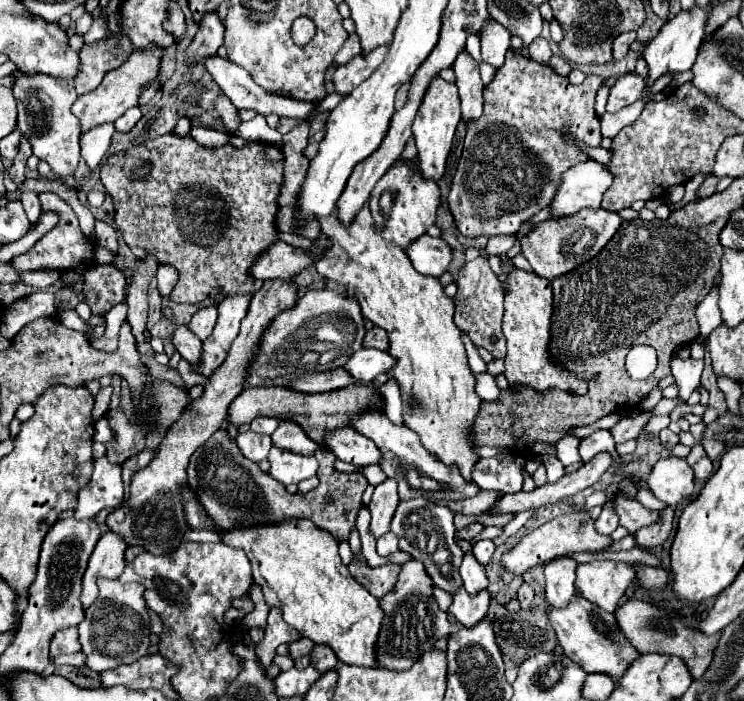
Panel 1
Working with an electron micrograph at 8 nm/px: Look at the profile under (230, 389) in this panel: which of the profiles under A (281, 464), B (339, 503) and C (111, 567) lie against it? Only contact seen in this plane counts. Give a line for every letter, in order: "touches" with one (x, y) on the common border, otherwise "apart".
A: apart
B: touches (195, 451)
C: touches (118, 535)

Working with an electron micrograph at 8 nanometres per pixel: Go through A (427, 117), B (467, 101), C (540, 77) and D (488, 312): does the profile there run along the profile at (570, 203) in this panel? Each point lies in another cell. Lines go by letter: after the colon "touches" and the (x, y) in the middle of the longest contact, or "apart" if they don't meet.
A: apart
B: apart
C: touches (561, 177)
D: apart

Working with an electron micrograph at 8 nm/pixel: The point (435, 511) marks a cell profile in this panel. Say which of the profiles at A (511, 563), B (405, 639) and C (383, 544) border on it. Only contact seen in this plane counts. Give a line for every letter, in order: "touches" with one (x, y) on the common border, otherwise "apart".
A: apart
B: touches (426, 570)
C: touches (397, 538)

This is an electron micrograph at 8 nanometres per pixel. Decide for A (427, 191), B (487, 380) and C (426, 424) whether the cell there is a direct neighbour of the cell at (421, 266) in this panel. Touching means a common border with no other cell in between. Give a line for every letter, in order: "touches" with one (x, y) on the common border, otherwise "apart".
A: touches (414, 240)
B: apart
C: touches (414, 266)

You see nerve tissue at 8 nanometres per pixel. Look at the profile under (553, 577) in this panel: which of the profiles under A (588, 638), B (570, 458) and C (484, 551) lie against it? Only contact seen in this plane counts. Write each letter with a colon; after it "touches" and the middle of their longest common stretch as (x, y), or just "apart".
A: touches (565, 605)
B: apart
C: apart

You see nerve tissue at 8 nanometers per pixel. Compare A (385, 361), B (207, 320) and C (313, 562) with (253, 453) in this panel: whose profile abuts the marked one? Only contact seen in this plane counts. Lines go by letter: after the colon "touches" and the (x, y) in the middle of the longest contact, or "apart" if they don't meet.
A: apart
B: apart
C: apart

